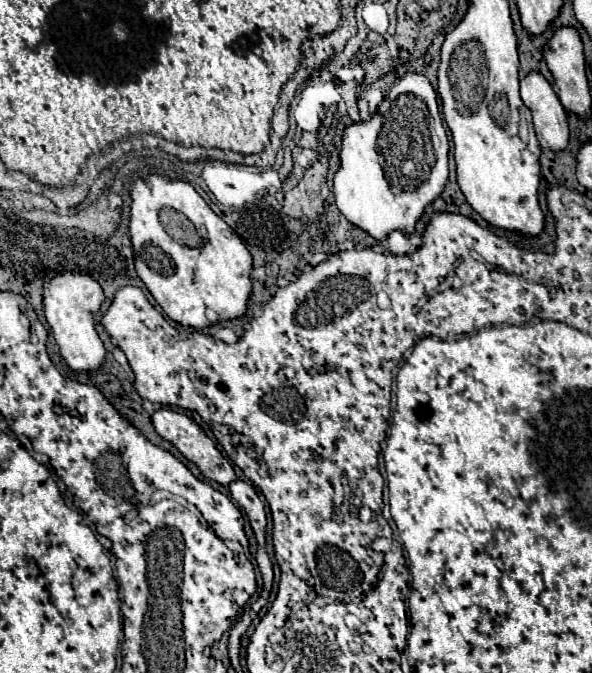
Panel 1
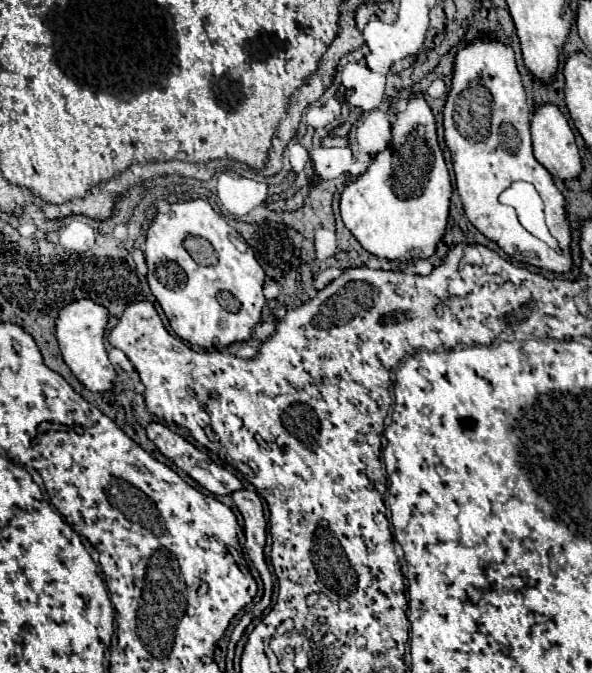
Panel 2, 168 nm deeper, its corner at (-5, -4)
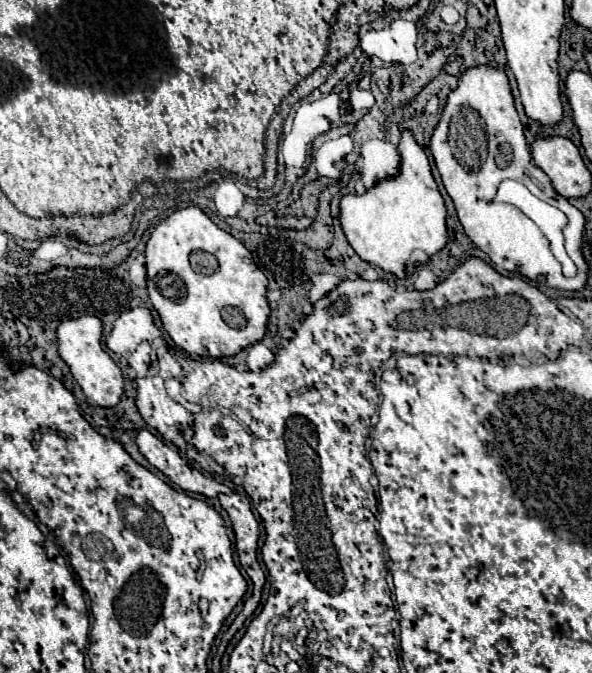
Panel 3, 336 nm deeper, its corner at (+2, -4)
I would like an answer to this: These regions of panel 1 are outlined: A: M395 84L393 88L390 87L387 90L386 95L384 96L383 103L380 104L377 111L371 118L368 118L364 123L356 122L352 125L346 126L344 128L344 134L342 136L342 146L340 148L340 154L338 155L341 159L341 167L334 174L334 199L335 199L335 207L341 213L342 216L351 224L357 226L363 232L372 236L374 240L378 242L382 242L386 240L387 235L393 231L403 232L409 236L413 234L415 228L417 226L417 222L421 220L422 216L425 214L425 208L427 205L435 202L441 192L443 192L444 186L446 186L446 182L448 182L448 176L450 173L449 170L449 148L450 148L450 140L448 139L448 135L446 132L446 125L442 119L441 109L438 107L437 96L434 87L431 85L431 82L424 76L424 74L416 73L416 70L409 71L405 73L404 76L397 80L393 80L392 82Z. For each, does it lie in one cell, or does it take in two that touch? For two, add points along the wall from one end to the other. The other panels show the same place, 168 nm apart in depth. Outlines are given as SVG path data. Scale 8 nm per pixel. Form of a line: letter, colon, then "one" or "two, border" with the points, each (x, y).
A: one

